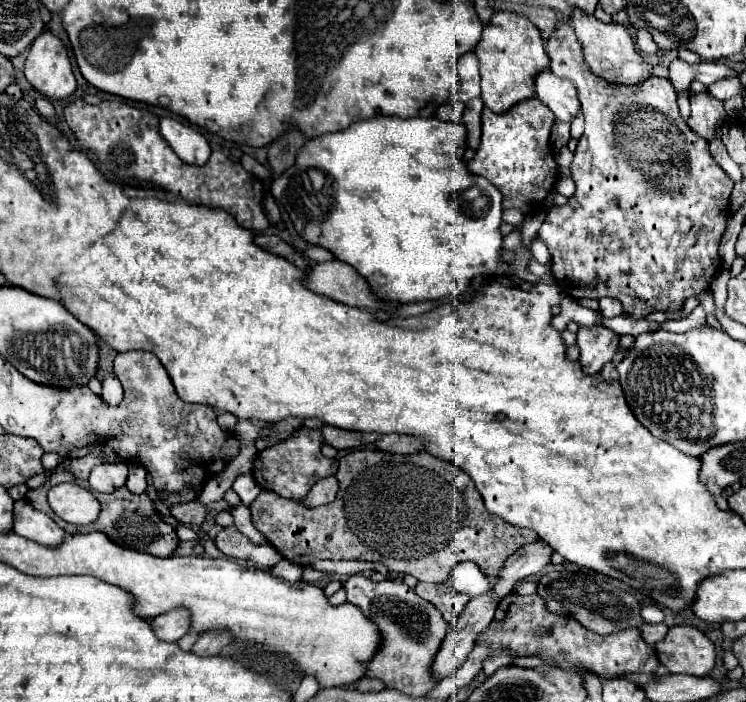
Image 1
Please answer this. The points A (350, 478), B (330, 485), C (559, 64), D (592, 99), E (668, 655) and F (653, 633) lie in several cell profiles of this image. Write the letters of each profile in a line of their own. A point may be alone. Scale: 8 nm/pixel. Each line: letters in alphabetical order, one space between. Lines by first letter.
A
B
C D
E
F

